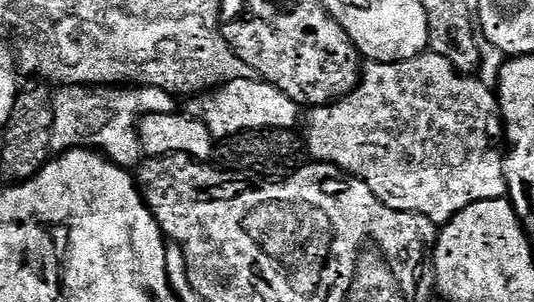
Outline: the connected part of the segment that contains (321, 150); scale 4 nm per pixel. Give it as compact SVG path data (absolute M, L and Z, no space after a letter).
M423 53L409 59L403 63L372 63L367 62L361 68L358 88L352 94L346 95L328 107L315 107L305 116L304 127L306 123L306 147L310 150L310 155L320 162L326 163L331 168L337 169L347 176L355 175L355 180L360 181L361 186L372 189L388 209L403 211L409 215L423 215L428 217L435 225L445 225L450 220L461 215L468 208L476 206L477 203L487 203L497 199L505 199L508 195L506 186L506 157L504 150L504 124L502 122L502 109L498 105L497 94L490 91L481 83L477 77L467 77L456 70L449 61L440 55L433 53Z

